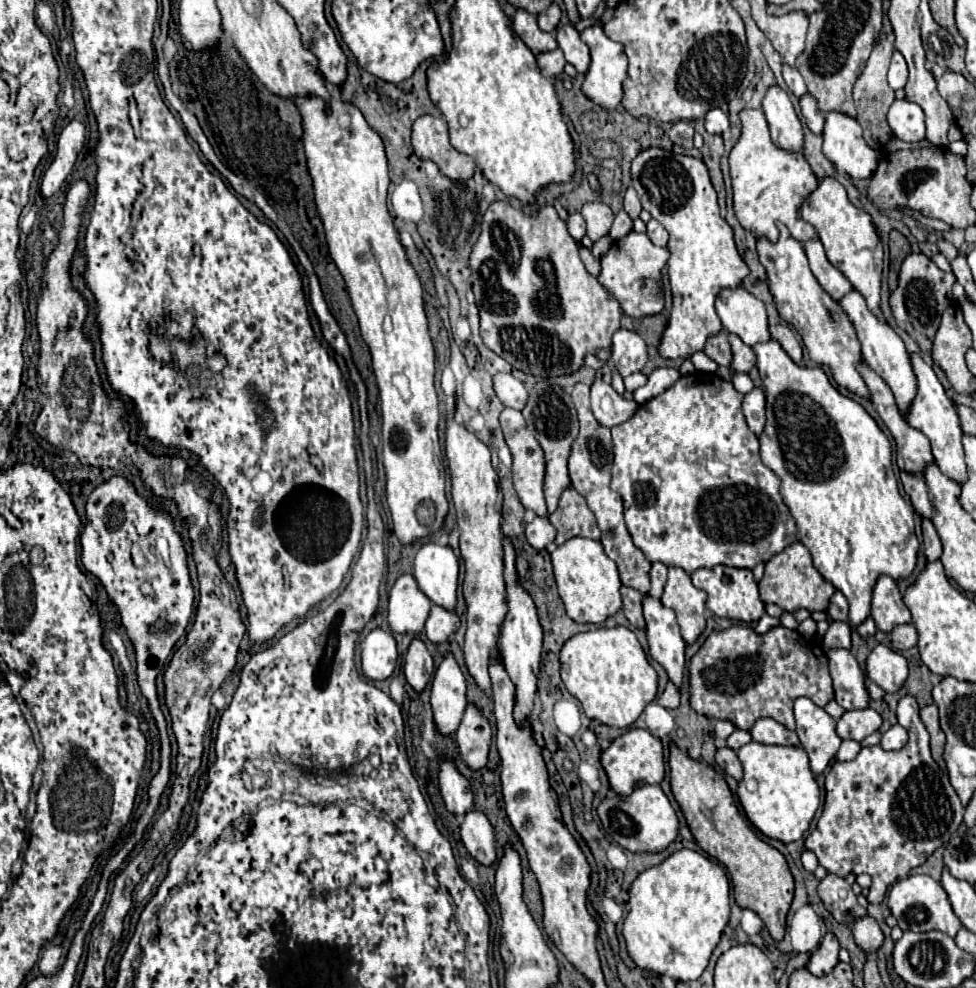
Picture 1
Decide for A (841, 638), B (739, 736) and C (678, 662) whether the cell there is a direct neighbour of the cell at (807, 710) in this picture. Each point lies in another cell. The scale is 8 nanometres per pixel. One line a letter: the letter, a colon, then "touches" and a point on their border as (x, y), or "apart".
A: apart
B: apart
C: apart

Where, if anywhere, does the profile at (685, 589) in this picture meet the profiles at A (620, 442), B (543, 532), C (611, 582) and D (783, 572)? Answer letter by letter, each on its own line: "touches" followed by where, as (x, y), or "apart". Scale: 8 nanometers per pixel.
A: touches (680, 568)
B: apart
C: apart
D: apart

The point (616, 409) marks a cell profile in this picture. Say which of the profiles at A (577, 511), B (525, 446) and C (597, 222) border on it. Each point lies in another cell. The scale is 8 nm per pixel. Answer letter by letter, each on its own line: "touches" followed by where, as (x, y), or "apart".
A: apart
B: apart
C: apart

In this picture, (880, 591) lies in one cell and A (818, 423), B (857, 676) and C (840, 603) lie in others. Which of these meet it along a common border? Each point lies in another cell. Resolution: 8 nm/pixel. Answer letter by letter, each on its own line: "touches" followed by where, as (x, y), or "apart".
A: touches (873, 588)
B: apart
C: apart

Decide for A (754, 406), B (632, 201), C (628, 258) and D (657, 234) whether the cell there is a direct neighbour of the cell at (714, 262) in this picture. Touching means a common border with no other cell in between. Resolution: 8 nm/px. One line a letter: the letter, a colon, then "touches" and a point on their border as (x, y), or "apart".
A: apart
B: touches (637, 195)
C: touches (669, 254)
D: touches (664, 228)

